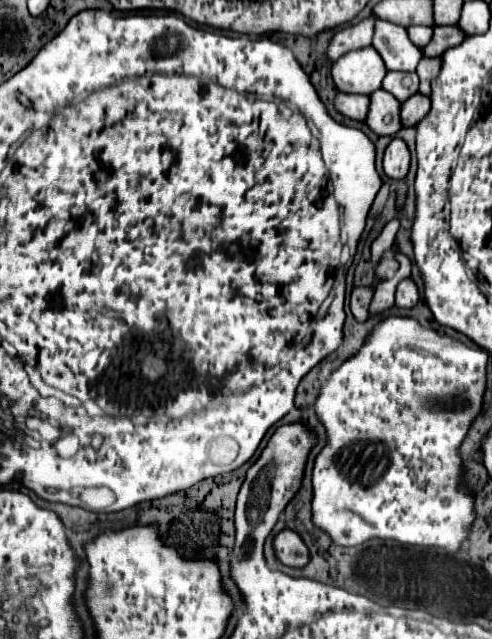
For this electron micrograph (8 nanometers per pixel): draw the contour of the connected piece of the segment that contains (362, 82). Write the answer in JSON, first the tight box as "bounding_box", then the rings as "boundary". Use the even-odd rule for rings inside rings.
{"bounding_box":[331,47,387,95],"boundary":[[[361,47],[361,49],[349,51],[347,55],[339,57],[333,63],[333,67],[331,67],[333,83],[343,93],[363,93],[363,95],[371,95],[371,91],[375,91],[375,89],[381,87],[381,81],[383,81],[385,75],[387,75],[385,63],[383,63],[381,55],[373,47]]]}

